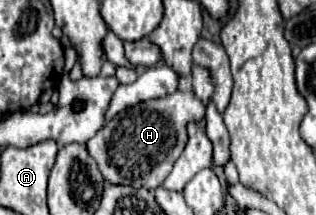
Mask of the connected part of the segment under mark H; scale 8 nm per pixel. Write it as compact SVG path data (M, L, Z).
M175 91L173 95L151 99L117 113L93 139L87 141L89 155L97 161L103 177L111 183L157 189L169 175L173 163L189 139L187 125L203 121L205 105L193 91Z

